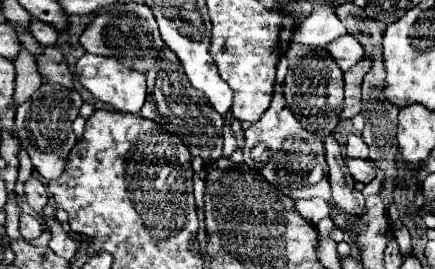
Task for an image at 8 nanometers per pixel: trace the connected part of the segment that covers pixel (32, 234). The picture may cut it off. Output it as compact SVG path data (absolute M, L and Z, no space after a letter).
M21 214L21 222L19 222L19 230L21 230L21 236L25 240L35 240L41 236L43 232L43 226L41 222L35 218L35 216L29 216L29 214Z

